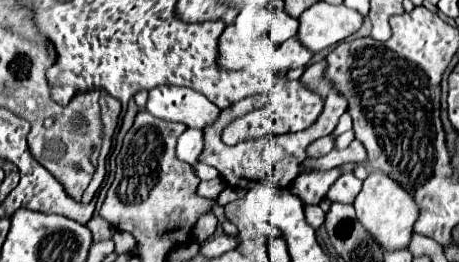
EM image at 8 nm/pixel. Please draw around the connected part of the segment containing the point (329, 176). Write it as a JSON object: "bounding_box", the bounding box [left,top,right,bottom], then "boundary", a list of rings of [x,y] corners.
{"bounding_box":[291,165,355,205],"boundary":[[[343,165],[343,167],[337,167],[337,169],[329,169],[329,171],[323,171],[323,173],[317,173],[317,171],[311,171],[311,173],[303,173],[299,175],[293,185],[291,185],[291,193],[297,195],[303,205],[319,205],[319,201],[327,195],[329,187],[335,183],[335,179],[341,175],[343,169],[351,171],[355,165]]]}

